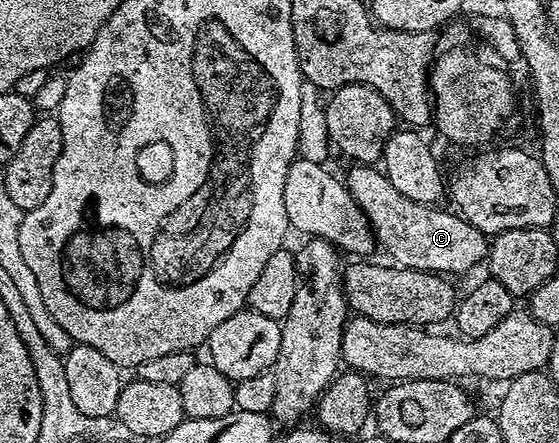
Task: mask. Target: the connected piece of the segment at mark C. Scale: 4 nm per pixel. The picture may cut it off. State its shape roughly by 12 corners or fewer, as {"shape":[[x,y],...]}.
{"shape":[[372,164],[348,191],[406,270],[453,276],[489,239],[451,209],[402,196]]}

